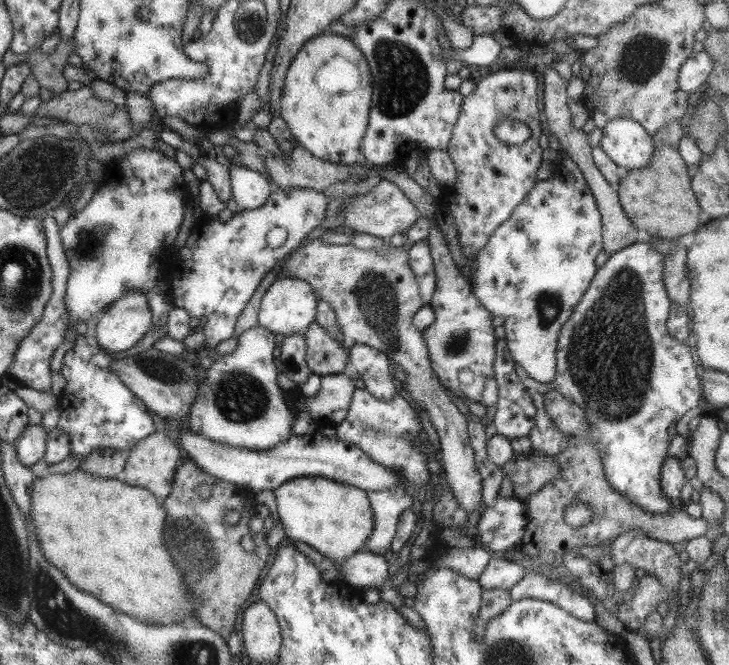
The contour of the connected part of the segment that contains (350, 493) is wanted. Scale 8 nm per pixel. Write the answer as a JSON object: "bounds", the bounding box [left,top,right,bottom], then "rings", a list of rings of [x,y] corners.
{"bounds":[272,476,373,564],"rings":[[[300,476],[282,482],[272,492],[285,537],[305,543],[335,564],[357,550],[365,551],[365,540],[373,530],[366,491],[333,479]]]}

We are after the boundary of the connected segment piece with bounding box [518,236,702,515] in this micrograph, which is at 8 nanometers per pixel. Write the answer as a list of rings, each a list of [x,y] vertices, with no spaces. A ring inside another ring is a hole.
[[[642,236],[629,246],[621,247],[621,250],[616,250],[615,253],[610,254],[607,260],[601,265],[593,275],[590,285],[583,293],[583,296],[579,299],[579,302],[573,308],[573,314],[569,316],[569,319],[561,325],[561,330],[558,332],[555,356],[556,356],[556,373],[554,379],[547,384],[541,384],[535,382],[529,375],[523,371],[518,371],[518,377],[522,382],[522,385],[526,388],[527,394],[534,402],[537,413],[535,415],[535,422],[530,428],[528,439],[530,440],[530,448],[537,452],[544,454],[556,455],[562,450],[566,449],[568,442],[562,435],[562,432],[556,428],[554,422],[549,418],[549,415],[545,414],[543,410],[543,394],[553,390],[558,392],[561,396],[570,400],[573,404],[576,404],[582,412],[584,412],[584,421],[586,422],[586,432],[588,432],[588,440],[592,447],[598,452],[598,460],[601,461],[603,474],[605,480],[609,483],[609,486],[621,496],[626,498],[627,502],[630,502],[633,506],[637,506],[641,511],[650,513],[651,515],[665,515],[672,511],[677,511],[677,505],[673,500],[669,500],[661,490],[660,485],[660,470],[663,459],[666,457],[665,450],[670,442],[667,435],[667,428],[673,424],[673,422],[679,420],[689,408],[698,406],[697,402],[702,396],[700,392],[700,369],[698,369],[693,358],[690,354],[690,349],[686,344],[677,343],[675,339],[671,337],[667,338],[666,320],[670,311],[670,300],[667,298],[666,288],[662,279],[662,272],[664,269],[664,256],[655,251],[653,247]]]

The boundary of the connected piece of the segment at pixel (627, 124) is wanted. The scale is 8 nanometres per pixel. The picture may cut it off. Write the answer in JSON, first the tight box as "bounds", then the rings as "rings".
{"bounds":[598,117,653,172],"rings":[[[627,117],[610,120],[598,145],[623,172],[645,168],[653,152],[651,134]]]}

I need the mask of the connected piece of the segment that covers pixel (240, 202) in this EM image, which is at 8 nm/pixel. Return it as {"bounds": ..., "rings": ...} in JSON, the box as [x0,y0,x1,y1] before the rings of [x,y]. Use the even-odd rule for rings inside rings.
{"bounds":[228,161,271,210],"rings":[[[235,161],[231,162],[228,172],[232,198],[239,209],[253,210],[265,204],[271,190],[261,175],[247,170]]]}

